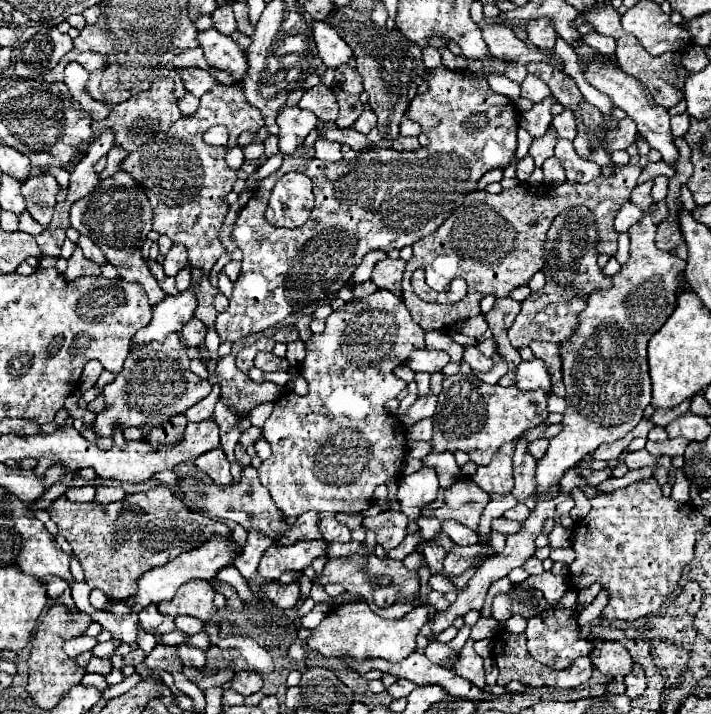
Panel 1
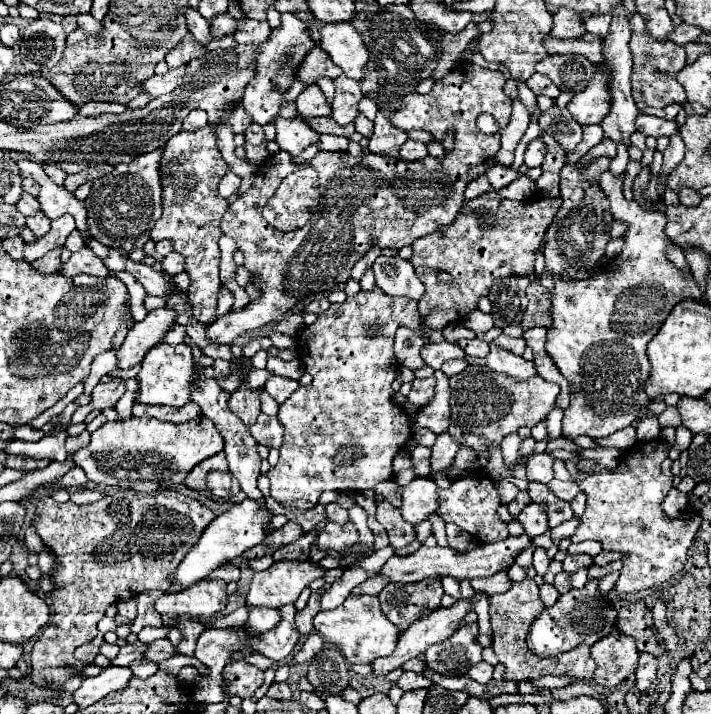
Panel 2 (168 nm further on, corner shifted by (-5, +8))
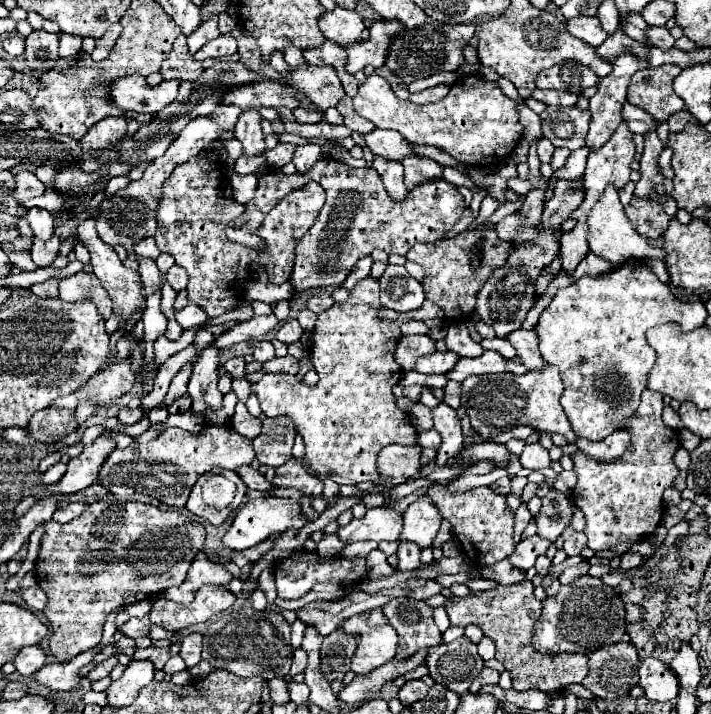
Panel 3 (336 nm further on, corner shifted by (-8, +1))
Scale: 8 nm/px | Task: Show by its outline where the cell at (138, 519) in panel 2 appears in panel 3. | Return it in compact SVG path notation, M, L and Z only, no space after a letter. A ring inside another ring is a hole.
M98 500L86 506L86 510L68 524L58 524L54 520L44 522L46 534L40 544L40 554L36 560L36 582L46 592L48 604L44 616L50 626L50 650L60 662L68 662L74 656L94 648L102 640L102 626L106 616L126 604L140 602L154 594L160 594L172 586L184 582L186 572L194 556L202 550L206 532L196 520L190 522L186 512L162 510L158 506L132 502L132 500Z

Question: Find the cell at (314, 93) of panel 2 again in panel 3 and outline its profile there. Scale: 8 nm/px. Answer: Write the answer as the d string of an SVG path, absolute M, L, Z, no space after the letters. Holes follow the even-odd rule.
M296 108L294 110L294 118L296 122L300 124L314 124L314 122L320 122L324 118L322 112L308 112L308 110L302 110L302 108Z

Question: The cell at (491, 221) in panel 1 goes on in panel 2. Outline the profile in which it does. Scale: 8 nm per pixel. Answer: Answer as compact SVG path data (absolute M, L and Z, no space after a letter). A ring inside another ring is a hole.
M491 189L471 201L465 201L457 219L449 227L441 227L437 231L425 235L423 239L413 241L413 245L411 245L413 255L409 261L413 263L417 277L425 285L425 293L417 301L423 325L427 325L429 329L443 329L449 323L461 321L473 309L477 309L477 301L481 297L489 295L489 287L493 287L493 283L497 279L505 279L505 277L513 277L513 275L531 275L533 267L535 267L535 253L541 249L543 235L545 235L547 227L551 225L553 217L557 215L559 207L561 207L561 197L547 199L545 195L541 195L537 199L511 201L511 199L503 199L495 189ZM435 271L447 271L449 275L453 275L453 285L451 287L435 287Z

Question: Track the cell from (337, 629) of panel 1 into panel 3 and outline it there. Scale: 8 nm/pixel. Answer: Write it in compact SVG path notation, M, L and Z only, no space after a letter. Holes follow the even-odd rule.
M380 608L372 610L370 614L352 616L340 628L350 636L358 634L360 638L350 666L354 674L370 674L374 668L394 658L398 636Z

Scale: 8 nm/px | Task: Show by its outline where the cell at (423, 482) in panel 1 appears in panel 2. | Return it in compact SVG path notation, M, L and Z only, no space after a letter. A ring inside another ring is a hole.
M415 477L403 487L401 513L409 523L423 521L429 513L437 511L437 485L431 477Z

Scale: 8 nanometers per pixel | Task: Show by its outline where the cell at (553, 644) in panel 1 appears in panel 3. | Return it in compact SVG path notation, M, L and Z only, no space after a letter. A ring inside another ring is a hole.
M584 574L570 584L560 586L556 596L546 596L542 602L542 614L534 624L532 646L542 654L580 652L590 654L600 646L616 644L626 634L626 610L620 594L606 586L600 578Z

